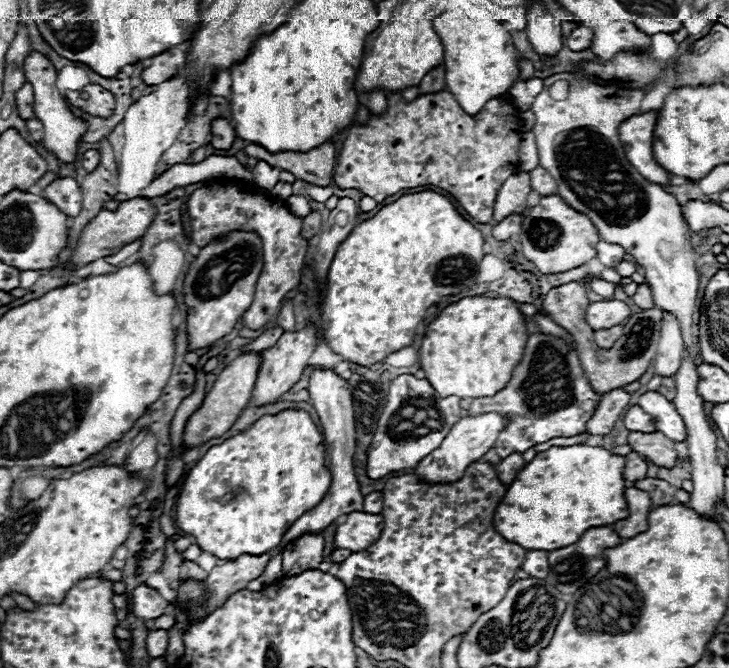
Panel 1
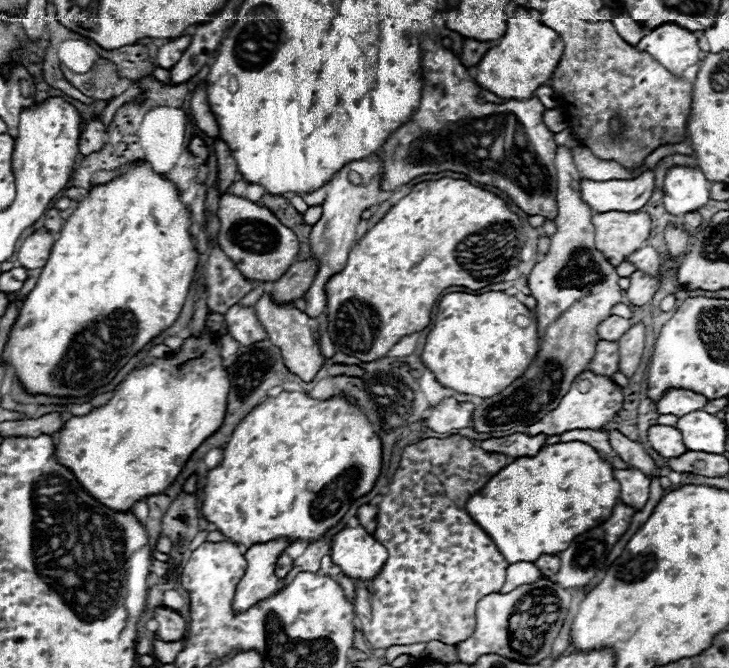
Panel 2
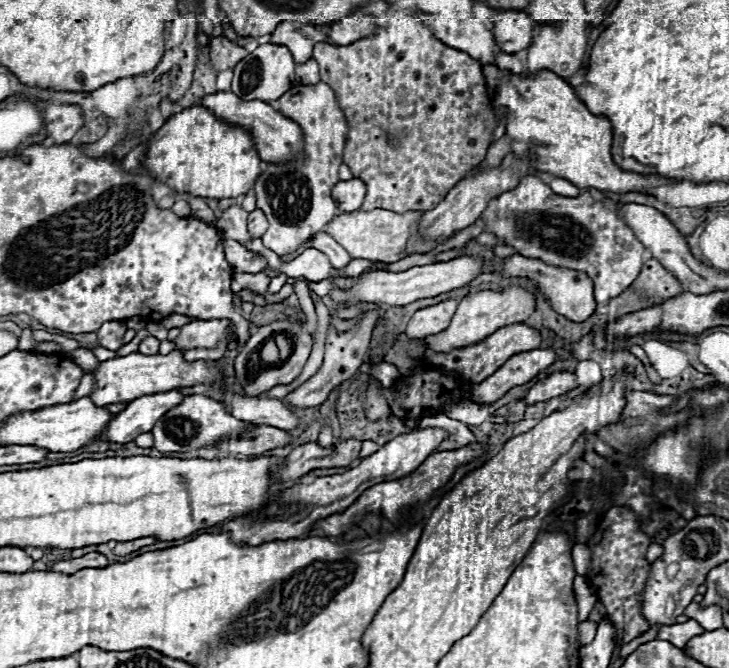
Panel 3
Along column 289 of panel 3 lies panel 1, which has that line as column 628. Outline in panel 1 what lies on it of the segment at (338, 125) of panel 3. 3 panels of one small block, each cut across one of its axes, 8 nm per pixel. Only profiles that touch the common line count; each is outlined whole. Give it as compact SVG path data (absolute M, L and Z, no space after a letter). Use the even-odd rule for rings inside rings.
M570 72L554 74L544 80L544 88L530 108L536 114L532 134L538 146L540 166L556 180L558 196L580 214L586 214L604 242L620 244L626 254L636 258L636 264L646 272L654 304L676 314L684 344L688 346L692 342L692 310L700 282L700 254L690 244L690 234L676 198L632 168L618 138L618 124L640 114L642 98L642 90L598 86L588 80L576 80ZM556 80L570 84L566 100L554 100L550 96L550 86Z

